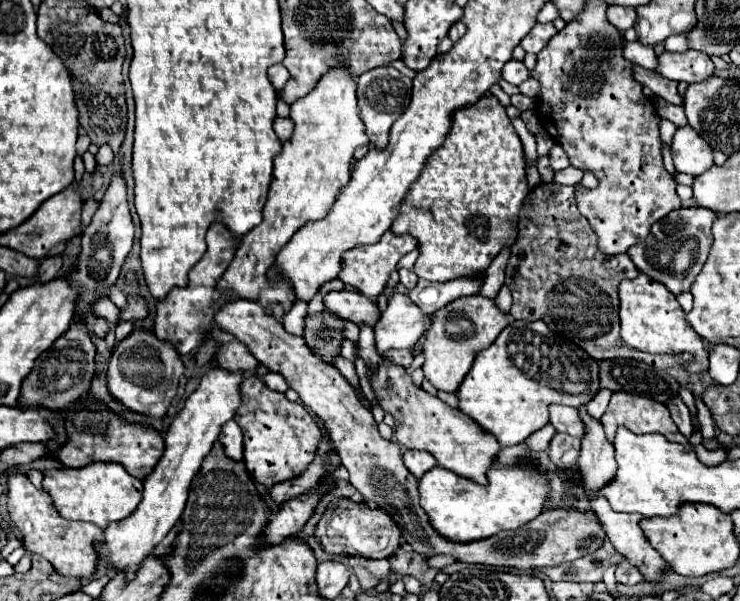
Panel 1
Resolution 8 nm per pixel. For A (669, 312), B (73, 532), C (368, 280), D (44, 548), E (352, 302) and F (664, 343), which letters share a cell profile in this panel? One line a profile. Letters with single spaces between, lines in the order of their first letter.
A F
B D
C
E

